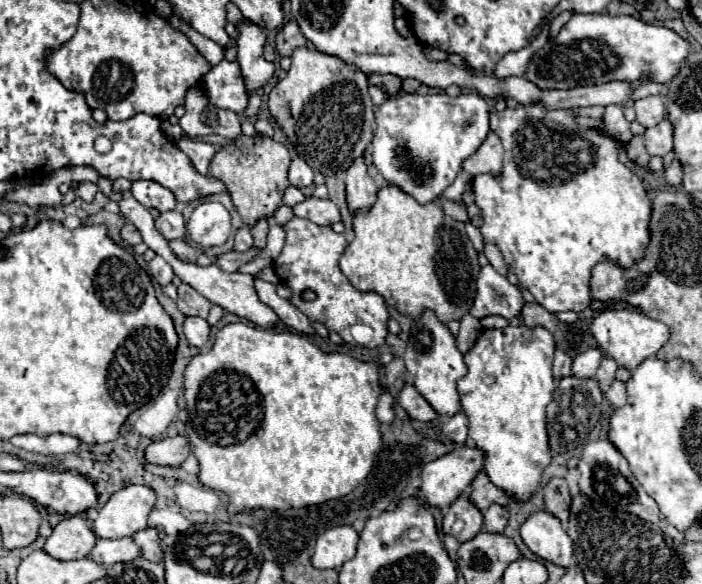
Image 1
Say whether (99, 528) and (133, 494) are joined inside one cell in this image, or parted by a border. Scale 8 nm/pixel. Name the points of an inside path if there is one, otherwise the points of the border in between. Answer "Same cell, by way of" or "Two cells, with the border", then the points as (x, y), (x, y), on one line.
Same cell, by way of (119, 515)

